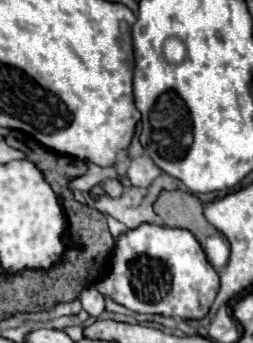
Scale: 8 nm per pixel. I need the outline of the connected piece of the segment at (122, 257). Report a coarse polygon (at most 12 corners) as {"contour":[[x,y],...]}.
{"contour":[[142,224],[96,288],[132,312],[202,318],[220,278],[192,232]]}

